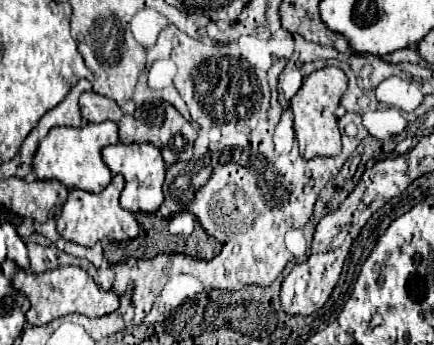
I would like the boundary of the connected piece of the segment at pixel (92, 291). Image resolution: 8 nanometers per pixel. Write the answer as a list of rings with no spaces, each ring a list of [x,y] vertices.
[[[65,266],[65,268],[57,268],[51,272],[43,272],[43,274],[33,274],[33,272],[25,272],[25,280],[19,288],[19,292],[23,296],[27,296],[27,300],[31,302],[31,308],[27,310],[27,322],[31,326],[43,326],[53,322],[55,318],[61,318],[65,314],[85,314],[85,316],[105,316],[111,314],[119,308],[119,296],[109,290],[103,292],[93,278],[77,266]]]

